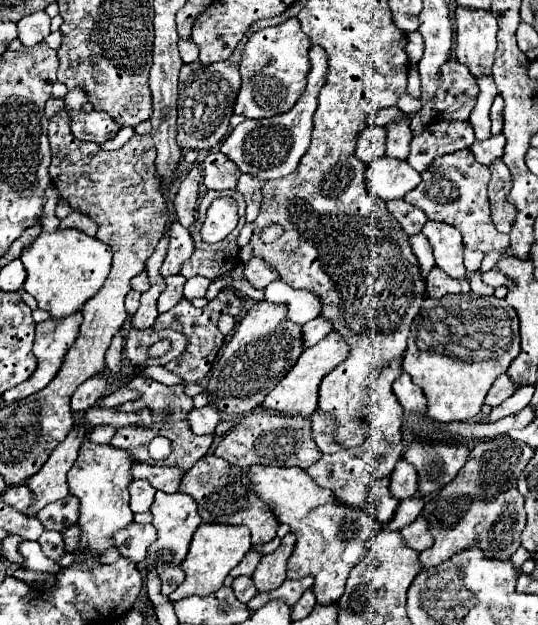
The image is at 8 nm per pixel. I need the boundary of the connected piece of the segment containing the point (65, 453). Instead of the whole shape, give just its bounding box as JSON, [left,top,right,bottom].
[27,426,85,516]

